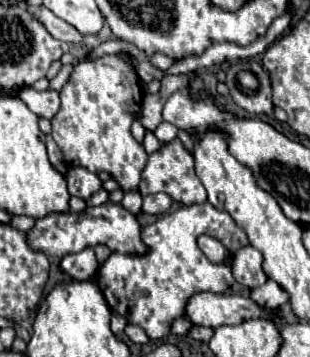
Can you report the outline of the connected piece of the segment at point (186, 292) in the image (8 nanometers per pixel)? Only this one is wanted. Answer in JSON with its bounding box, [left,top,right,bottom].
[95,201,243,339]

